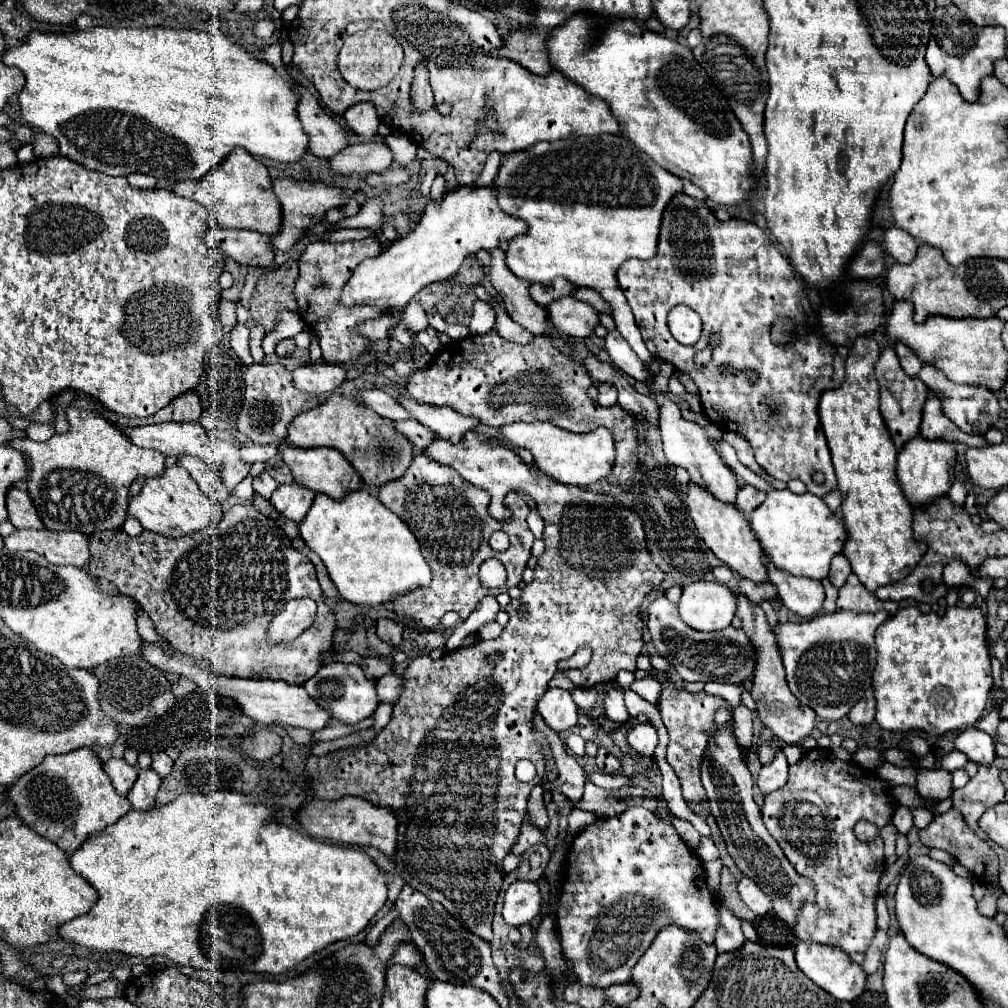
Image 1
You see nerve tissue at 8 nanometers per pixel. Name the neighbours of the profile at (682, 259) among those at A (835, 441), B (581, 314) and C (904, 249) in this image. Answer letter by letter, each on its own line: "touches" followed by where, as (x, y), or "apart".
A: touches (821, 426)
B: apart
C: apart

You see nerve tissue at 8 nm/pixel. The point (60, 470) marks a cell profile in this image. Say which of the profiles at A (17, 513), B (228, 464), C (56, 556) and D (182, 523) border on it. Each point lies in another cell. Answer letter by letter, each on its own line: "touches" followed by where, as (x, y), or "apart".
A: touches (33, 508)
B: touches (138, 445)
C: touches (65, 530)
D: touches (157, 474)

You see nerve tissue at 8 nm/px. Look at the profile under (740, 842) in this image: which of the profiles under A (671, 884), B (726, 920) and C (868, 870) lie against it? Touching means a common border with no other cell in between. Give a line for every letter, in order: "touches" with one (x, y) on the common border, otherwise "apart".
A: apart
B: apart
C: touches (792, 866)

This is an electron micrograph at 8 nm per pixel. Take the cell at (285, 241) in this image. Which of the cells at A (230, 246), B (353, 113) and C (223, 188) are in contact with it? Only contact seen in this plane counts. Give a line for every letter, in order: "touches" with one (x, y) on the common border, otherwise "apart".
A: touches (270, 242)
B: apart
C: touches (280, 208)

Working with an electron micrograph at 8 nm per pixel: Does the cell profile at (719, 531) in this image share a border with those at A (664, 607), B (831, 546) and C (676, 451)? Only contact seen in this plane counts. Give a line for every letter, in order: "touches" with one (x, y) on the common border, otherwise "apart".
A: apart
B: touches (757, 540)
C: touches (712, 492)

